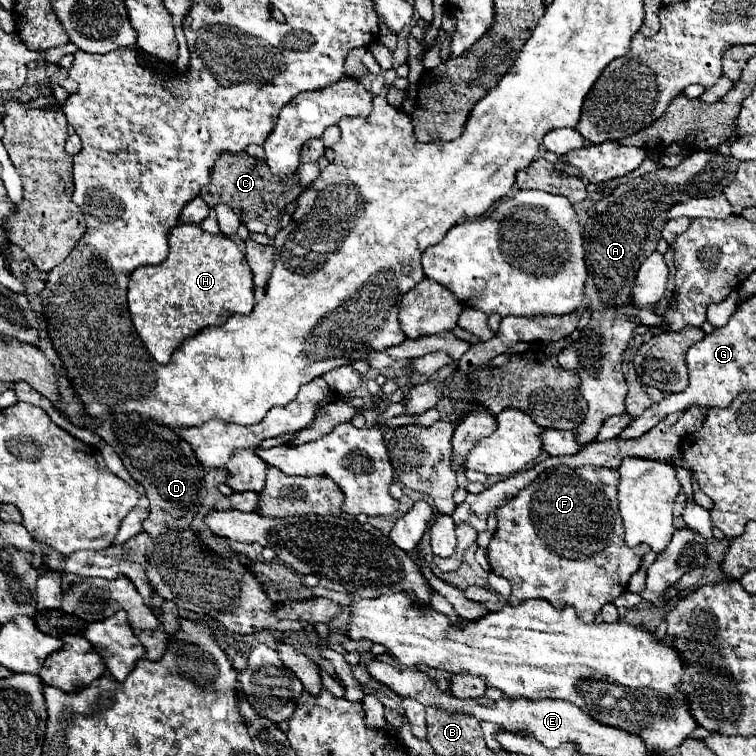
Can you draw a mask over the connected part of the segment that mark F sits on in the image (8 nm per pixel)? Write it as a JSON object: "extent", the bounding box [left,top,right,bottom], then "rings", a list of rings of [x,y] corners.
{"extent":[488,466,650,622],"rings":[[[554,466],[544,470],[528,488],[518,492],[518,496],[496,508],[498,530],[488,544],[488,560],[492,572],[510,582],[512,594],[508,602],[512,606],[530,598],[542,598],[554,608],[572,606],[584,622],[592,622],[606,602],[614,602],[614,598],[626,592],[630,576],[640,568],[650,548],[646,544],[638,544],[636,548],[624,544],[624,524],[618,514],[616,498],[618,480],[620,474],[612,468]]]}

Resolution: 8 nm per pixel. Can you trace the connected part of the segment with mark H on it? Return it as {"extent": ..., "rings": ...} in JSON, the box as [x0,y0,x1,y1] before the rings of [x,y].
{"extent":[128,224,254,364],"rings":[[[178,224],[168,234],[170,254],[158,266],[140,266],[132,272],[128,284],[128,308],[132,324],[142,338],[148,352],[160,364],[168,364],[170,354],[190,336],[200,332],[206,326],[220,326],[228,320],[230,314],[250,314],[254,308],[254,282],[252,270],[244,258],[240,246],[224,236],[212,236],[204,232],[198,224]]]}

